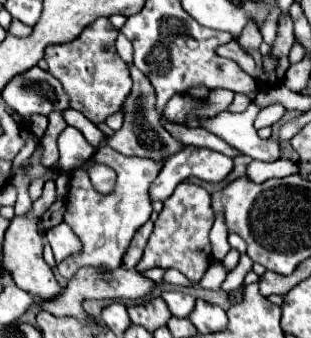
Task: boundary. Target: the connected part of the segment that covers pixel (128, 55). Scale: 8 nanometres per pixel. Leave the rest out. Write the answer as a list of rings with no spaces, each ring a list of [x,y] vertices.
[[[119,32],[119,35],[117,37],[115,47],[119,56],[126,64],[133,63],[133,46],[131,42],[121,32]]]

